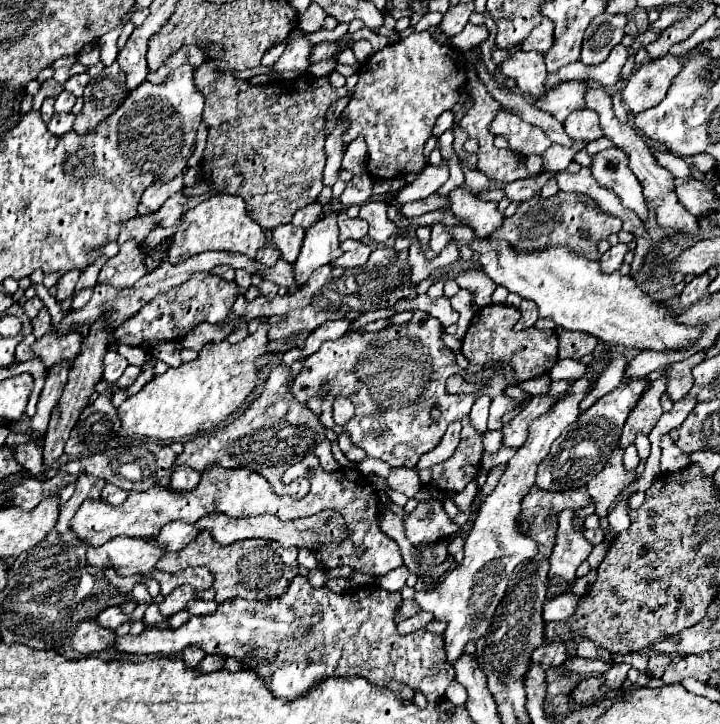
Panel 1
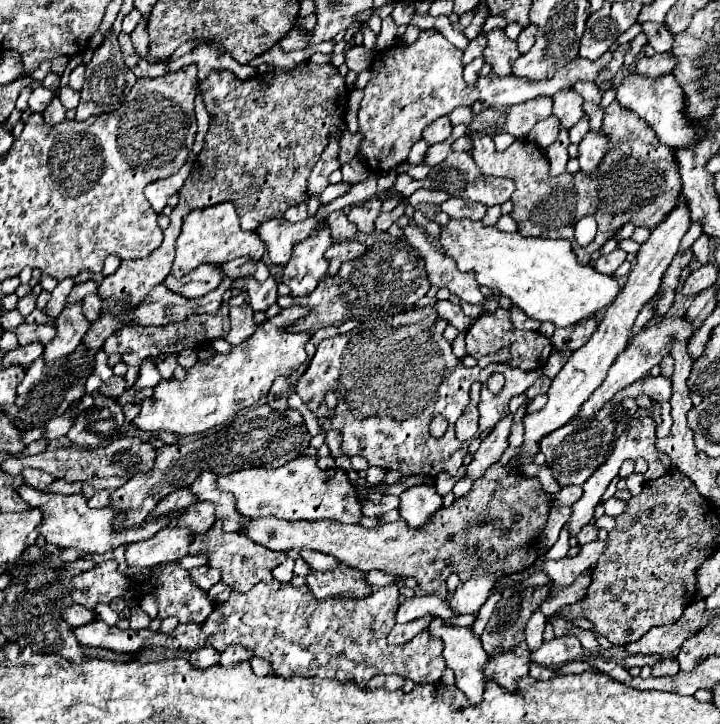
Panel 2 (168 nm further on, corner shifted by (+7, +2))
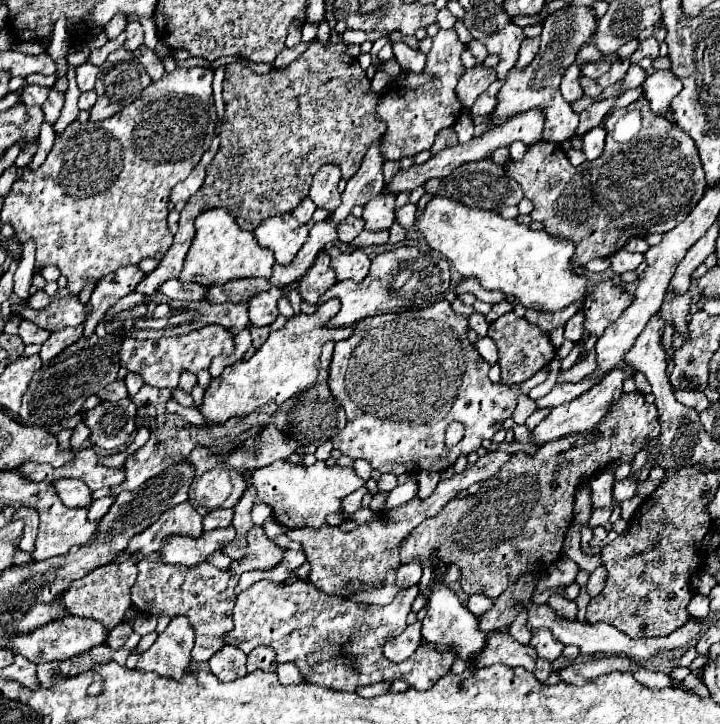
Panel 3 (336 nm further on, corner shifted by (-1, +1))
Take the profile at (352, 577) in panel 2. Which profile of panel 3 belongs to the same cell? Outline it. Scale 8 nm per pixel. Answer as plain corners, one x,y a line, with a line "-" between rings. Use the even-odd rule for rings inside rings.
494,451
480,457
476,463
468,463
462,473
456,473
450,479
442,479
438,483
432,497
422,501
420,497
410,499
408,503
376,513
368,523
358,525
352,531
340,531
338,527
324,525
320,529
290,529
286,535
294,541
298,541
304,547
306,561
310,563
310,583
320,589
326,595
338,595
348,597
356,603
372,603
372,605
386,605
390,603
400,587
396,585
396,573
402,565
398,557
398,545
428,517
438,515
438,511
458,495
458,491
468,489
472,483
486,481
488,477
494,477
498,469
508,461
510,453

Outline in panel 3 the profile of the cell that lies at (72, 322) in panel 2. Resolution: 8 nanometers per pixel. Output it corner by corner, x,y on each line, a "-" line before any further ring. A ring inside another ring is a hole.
128,265
128,267
118,269
116,273
106,275
98,283
98,287
94,289
90,303
88,303
92,307
92,313
84,321
84,337
90,337
94,333
94,327
104,319
106,311
118,299
132,293
138,287
138,281
142,281
142,277
144,277
144,273
140,271
138,265

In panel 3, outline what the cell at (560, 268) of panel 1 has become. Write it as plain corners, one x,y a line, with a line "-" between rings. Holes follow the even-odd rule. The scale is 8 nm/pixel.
434,195
416,219
416,227
430,249
442,253
462,277
476,277
488,291
504,291
524,307
560,311
574,301
584,301
586,277
574,275
570,257
574,245
546,231
534,231
516,219
504,219
496,211
462,205
462,201

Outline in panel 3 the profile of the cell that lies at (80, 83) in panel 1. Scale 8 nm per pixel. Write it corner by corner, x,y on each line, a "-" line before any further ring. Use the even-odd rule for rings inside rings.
82,65
76,69
76,83
78,83
78,89
80,91
90,91
94,89
94,81
96,81
96,75
98,75
98,67
96,65

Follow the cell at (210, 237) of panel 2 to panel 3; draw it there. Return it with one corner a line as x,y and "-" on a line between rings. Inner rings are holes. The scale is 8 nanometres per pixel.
212,209
200,213
200,217
196,219
196,237
184,259
184,269
178,275
178,279
182,283
198,283
204,287
224,285
232,279
246,279
246,277
268,279
272,275
272,265
274,265
274,253
258,247
254,235
250,231
242,231
226,209

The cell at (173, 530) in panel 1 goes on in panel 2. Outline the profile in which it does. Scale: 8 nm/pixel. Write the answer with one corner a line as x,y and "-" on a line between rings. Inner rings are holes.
194,502
186,512
180,514
176,526
178,528
188,528
194,534
206,532
214,524
214,504
210,502

